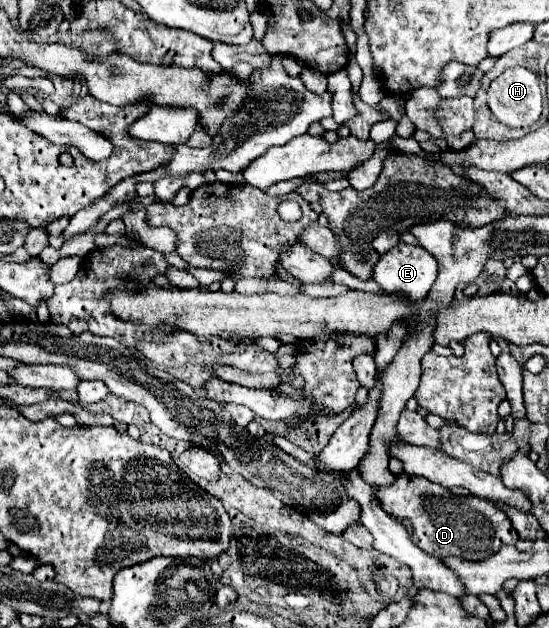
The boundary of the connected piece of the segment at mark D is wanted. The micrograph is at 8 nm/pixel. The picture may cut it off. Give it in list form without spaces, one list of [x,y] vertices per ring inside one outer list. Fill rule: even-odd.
[[[397,475],[391,487],[377,489],[377,497],[383,511],[393,517],[407,517],[413,523],[413,543],[437,559],[459,557],[483,561],[499,551],[501,545],[515,545],[519,539],[509,517],[497,505],[475,497],[457,497],[449,489],[419,475]]]

